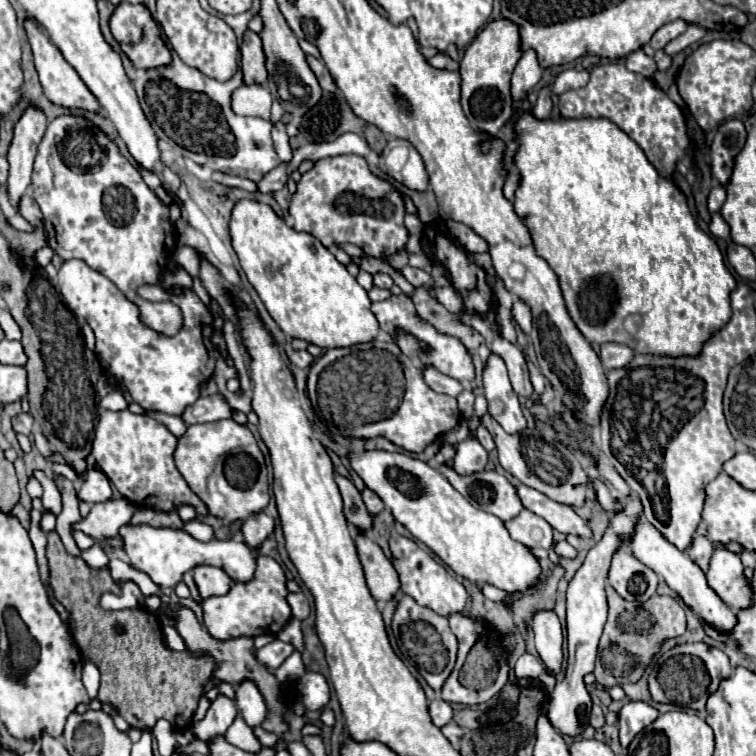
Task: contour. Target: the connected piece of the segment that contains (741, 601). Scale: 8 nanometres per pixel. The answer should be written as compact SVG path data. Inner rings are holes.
M716 548L710 560L710 570L706 572L708 586L732 608L746 608L750 604L750 586L742 574L740 556Z

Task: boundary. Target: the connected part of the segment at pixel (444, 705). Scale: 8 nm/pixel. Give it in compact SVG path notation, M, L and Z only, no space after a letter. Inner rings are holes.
M436 698L436 700L432 700L430 702L430 706L428 706L428 710L430 710L430 718L432 718L432 724L434 726L444 726L444 724L448 724L450 720L452 720L452 716L454 716L454 710L450 708L450 704L448 702L444 702L442 698Z

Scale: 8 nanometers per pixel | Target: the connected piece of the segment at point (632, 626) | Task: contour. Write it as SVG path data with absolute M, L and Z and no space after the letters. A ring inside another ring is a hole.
M610 586L608 588L608 630L604 632L604 638L598 646L598 658L596 658L596 682L612 688L616 684L624 682L636 682L642 674L644 668L654 652L658 652L660 644L666 638L674 638L684 634L686 630L686 614L682 606L678 604L676 598L672 596L658 596L654 594L648 602L644 604L632 604L626 602L618 592ZM624 620L624 626L620 624Z

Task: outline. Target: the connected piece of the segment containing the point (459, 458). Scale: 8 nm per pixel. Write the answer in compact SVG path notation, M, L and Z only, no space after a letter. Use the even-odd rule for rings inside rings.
M470 436L464 442L456 444L456 456L454 456L454 470L458 474L472 474L486 468L488 452L482 448L482 444Z

